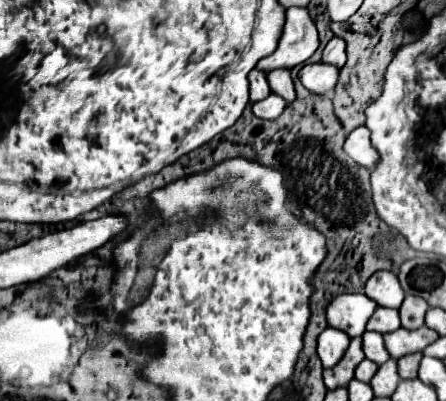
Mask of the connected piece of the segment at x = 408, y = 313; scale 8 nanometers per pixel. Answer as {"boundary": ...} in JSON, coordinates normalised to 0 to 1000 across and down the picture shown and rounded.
{"boundary":[[[910,738],[901,763],[897,763],[897,798],[901,798],[901,818],[928,823],[942,818],[951,808],[951,783],[960,773],[955,748],[946,748],[942,738]]]}

